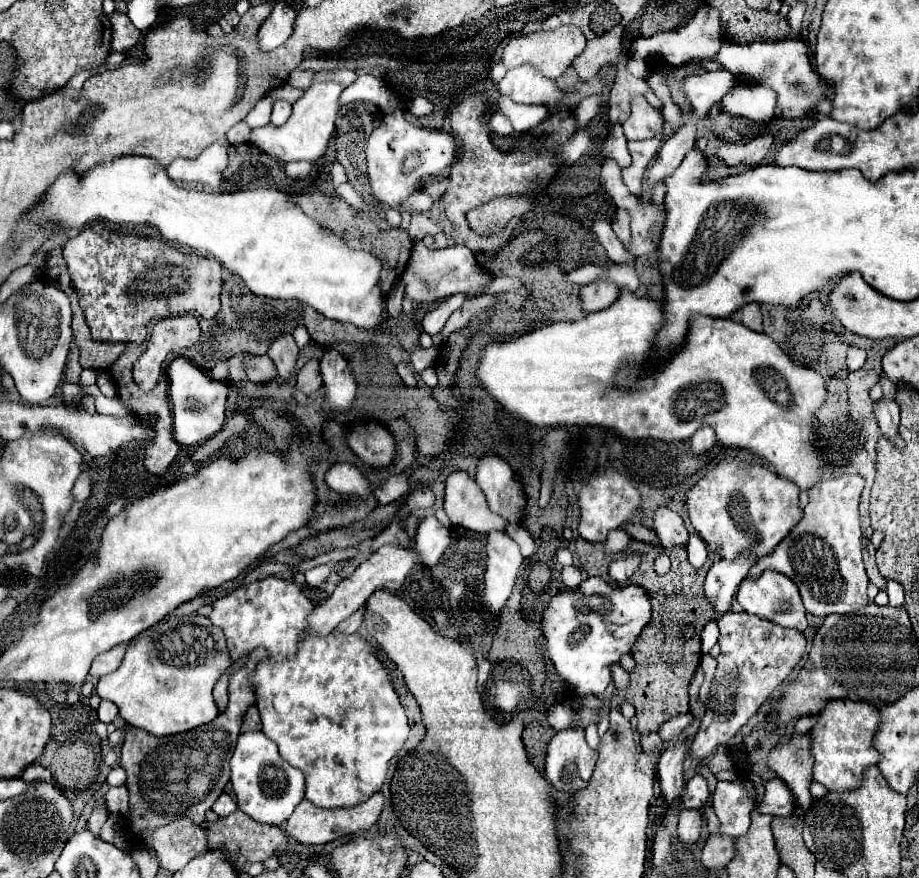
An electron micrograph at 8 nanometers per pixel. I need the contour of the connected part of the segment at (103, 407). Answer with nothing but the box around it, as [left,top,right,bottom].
[83,384,131,416]

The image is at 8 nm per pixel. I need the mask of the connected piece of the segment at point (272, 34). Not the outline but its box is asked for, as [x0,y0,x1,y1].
[259,4,297,52]

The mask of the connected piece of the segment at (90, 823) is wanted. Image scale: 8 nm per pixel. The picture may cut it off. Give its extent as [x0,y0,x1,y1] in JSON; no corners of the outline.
[87,810,109,836]

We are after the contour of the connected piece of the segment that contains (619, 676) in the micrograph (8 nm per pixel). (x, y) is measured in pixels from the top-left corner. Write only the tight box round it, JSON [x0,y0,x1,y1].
[613,664,629,690]

